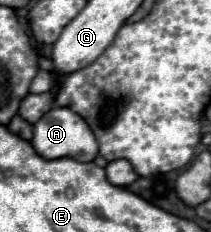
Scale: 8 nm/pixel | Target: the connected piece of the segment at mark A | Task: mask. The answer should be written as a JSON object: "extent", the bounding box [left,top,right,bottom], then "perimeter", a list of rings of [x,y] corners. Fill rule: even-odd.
{"extent":[32,106,98,162],"perimeter":[[[54,106],[50,112],[46,112],[34,124],[32,146],[36,148],[36,152],[42,158],[48,158],[48,160],[70,156],[78,162],[90,162],[98,154],[98,142],[96,142],[92,130],[90,130],[90,126],[86,126],[84,118],[78,118],[78,114],[74,114],[70,108],[62,108],[62,106]]]}

